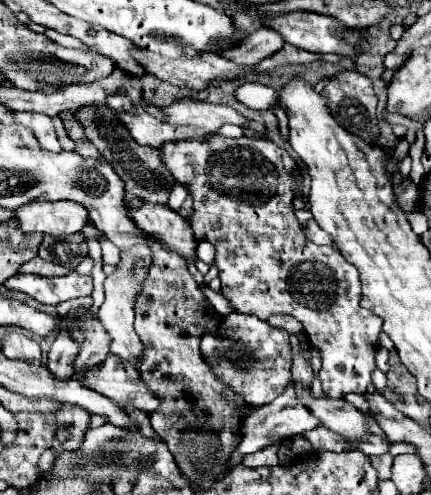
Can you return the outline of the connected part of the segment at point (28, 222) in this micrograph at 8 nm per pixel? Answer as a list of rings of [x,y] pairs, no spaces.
[[[33,201],[17,209],[19,227],[25,233],[47,233],[53,237],[65,237],[79,233],[89,221],[89,211],[73,201]]]

